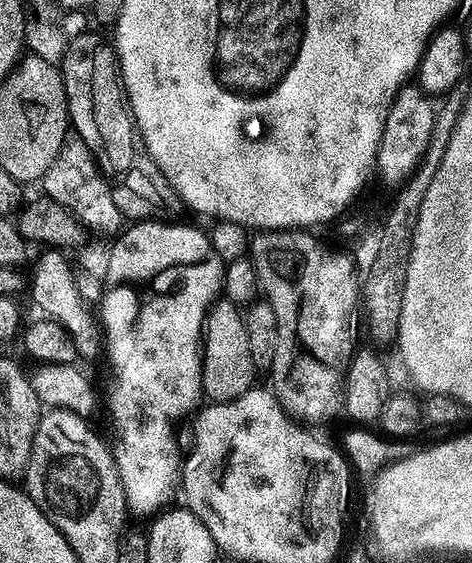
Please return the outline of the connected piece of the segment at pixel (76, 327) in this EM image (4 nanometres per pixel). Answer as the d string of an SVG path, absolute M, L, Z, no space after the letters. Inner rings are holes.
M58 248L43 249L38 259L33 259L32 273L28 278L28 294L34 297L34 302L43 310L47 319L61 323L70 333L71 340L77 350L86 350L86 360L90 360L90 350L100 350L102 332L99 319L89 310L88 302L82 298L76 288L75 269Z

